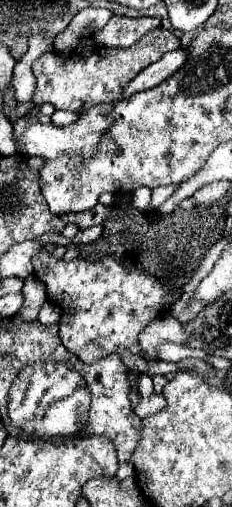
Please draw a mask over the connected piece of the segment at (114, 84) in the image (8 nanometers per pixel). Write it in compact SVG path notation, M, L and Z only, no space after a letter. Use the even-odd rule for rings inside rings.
M156 27L150 33L146 33L136 45L128 47L128 49L116 49L116 47L94 47L92 53L86 57L78 51L70 51L70 53L46 53L42 57L38 57L32 63L32 73L36 77L36 91L32 95L32 103L34 105L44 105L44 103L52 103L56 109L64 109L64 111L74 111L74 113L84 113L86 109L90 109L92 105L98 103L112 103L120 99L120 91L128 85L128 81L132 81L144 67L148 67L150 63L158 61L164 53L180 49L180 41L178 37L164 29L164 27Z

